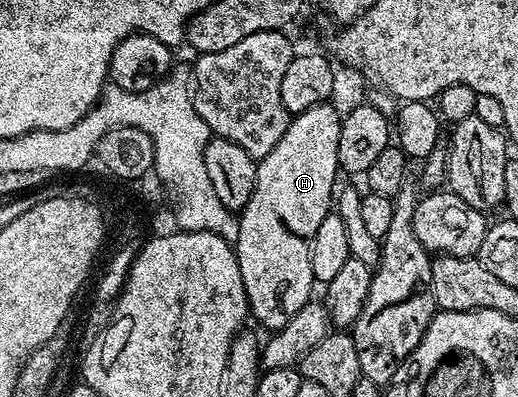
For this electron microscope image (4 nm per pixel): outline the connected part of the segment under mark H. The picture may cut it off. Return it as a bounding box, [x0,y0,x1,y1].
[234,104,341,331]

